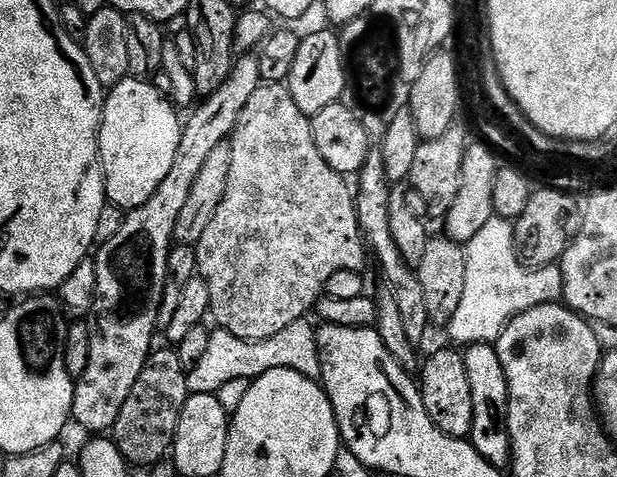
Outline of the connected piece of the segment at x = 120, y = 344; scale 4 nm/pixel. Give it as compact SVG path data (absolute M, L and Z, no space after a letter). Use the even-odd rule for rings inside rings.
M239 56L230 68L226 82L205 98L190 118L185 118L180 147L176 147L176 163L172 163L168 179L160 183L156 195L152 195L148 203L129 210L116 235L99 244L93 254L96 297L90 325L88 367L84 367L84 375L76 378L72 414L73 424L83 425L90 435L113 430L121 407L144 370L158 329L158 312L166 286L166 260L174 241L176 215L184 208L188 191L192 191L196 174L204 168L209 153L216 151L218 145L227 144L244 111L244 103L256 95L262 84L257 56Z

